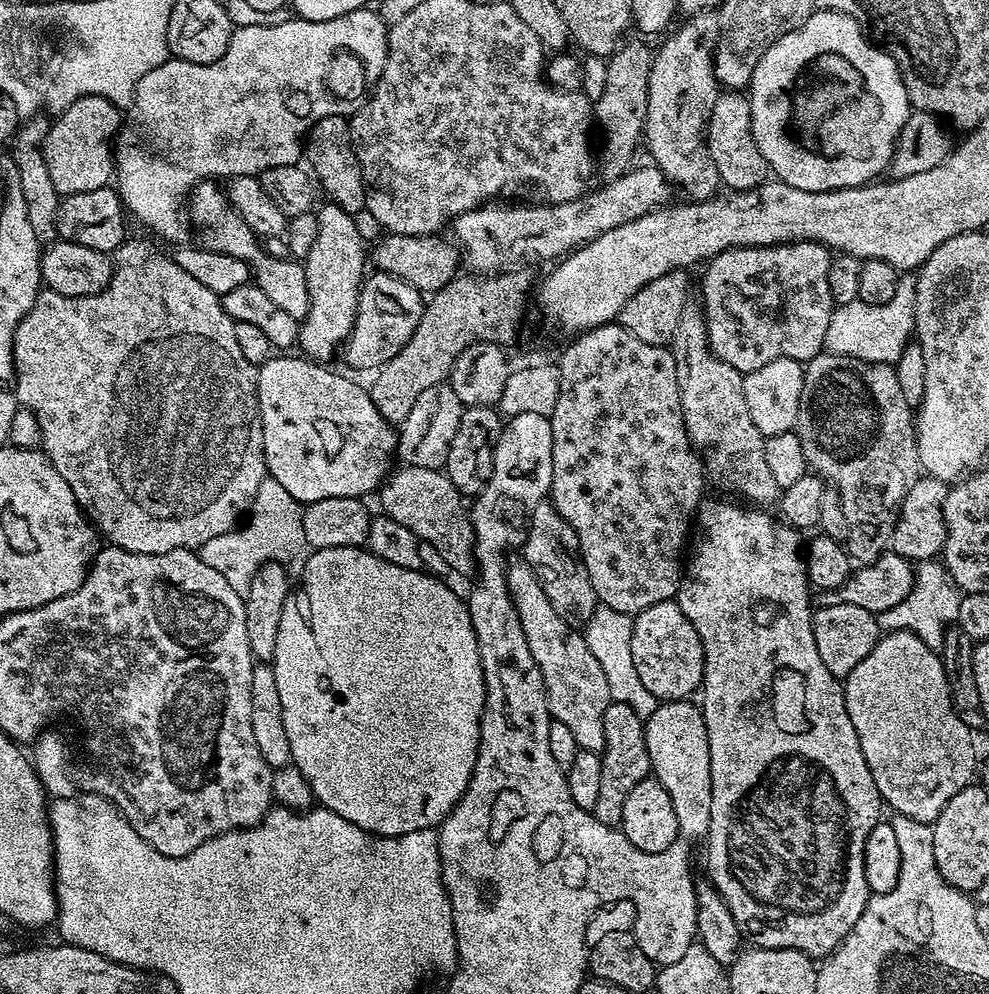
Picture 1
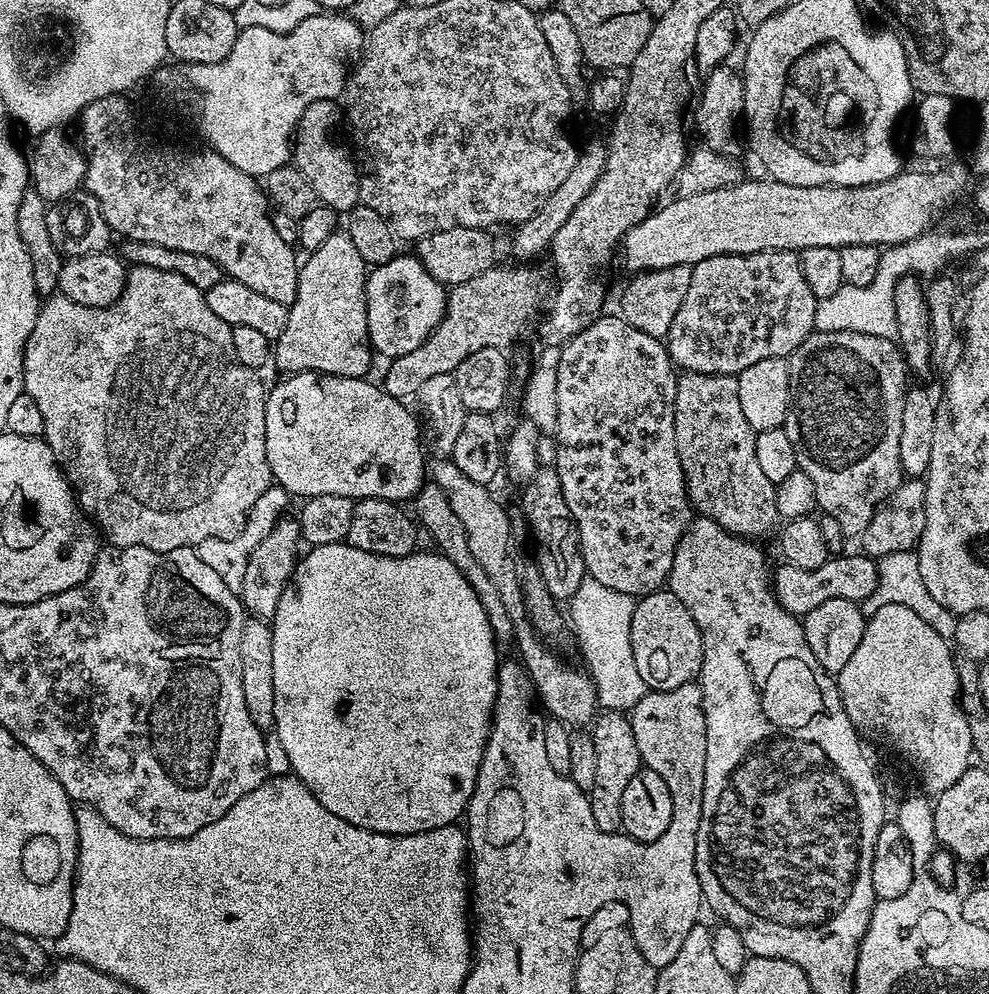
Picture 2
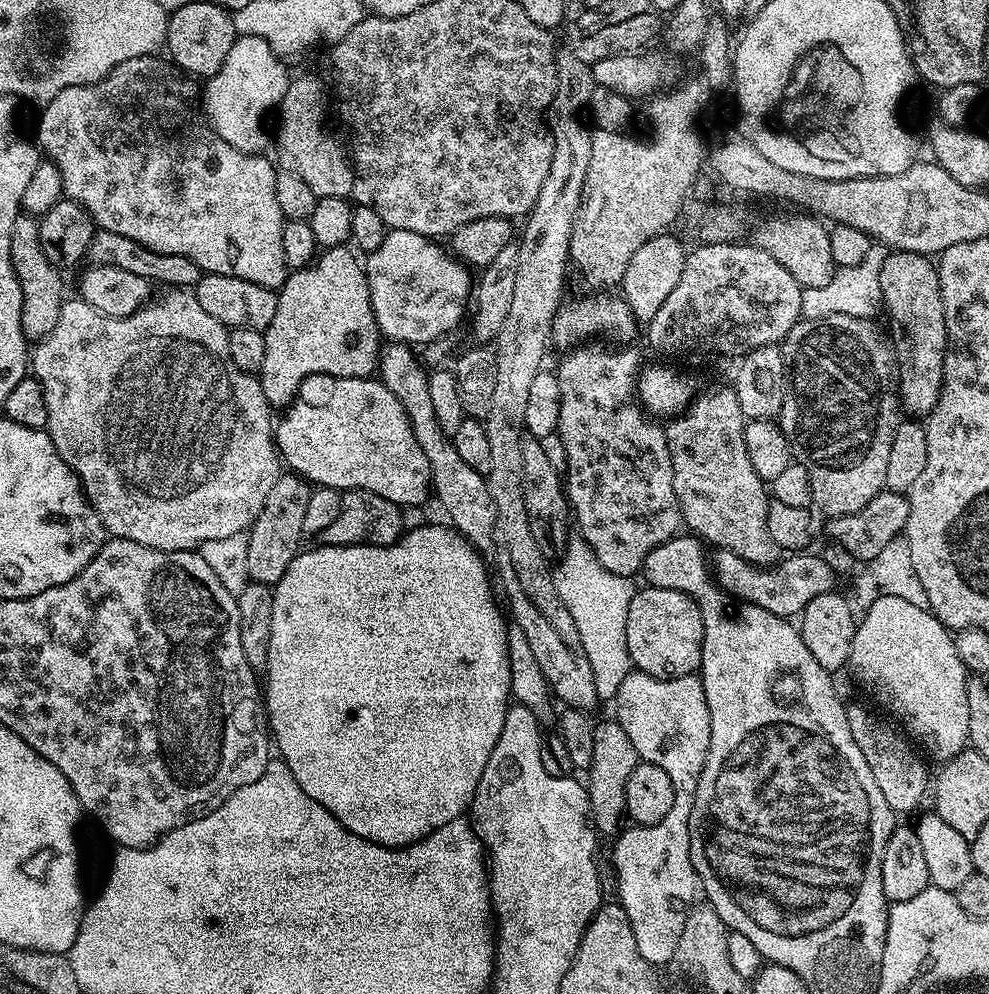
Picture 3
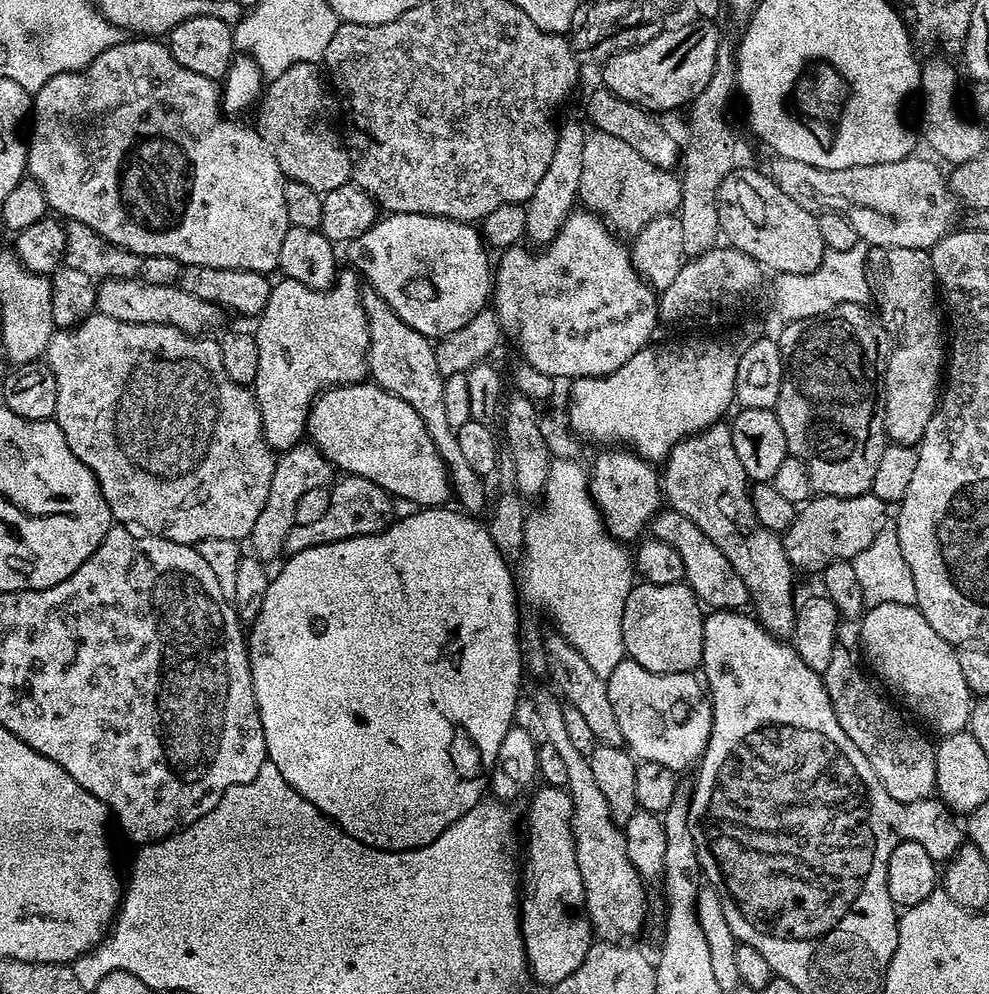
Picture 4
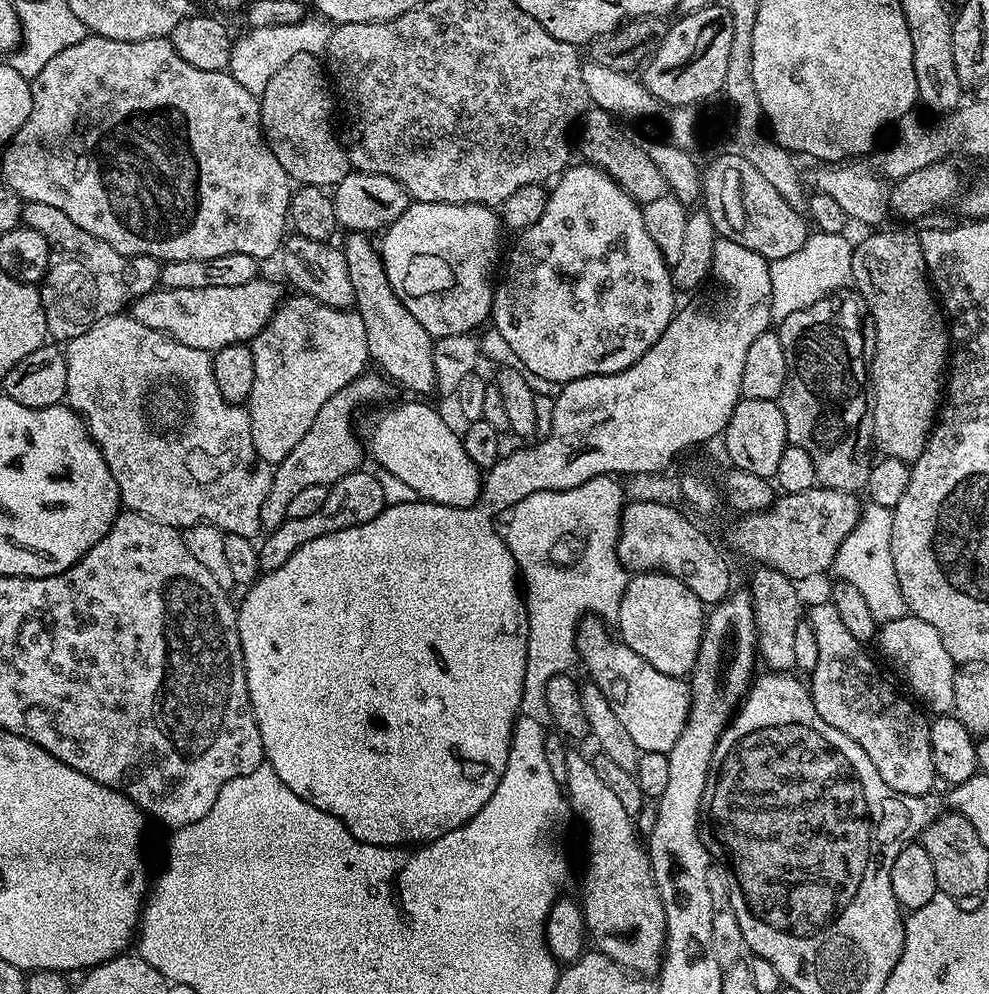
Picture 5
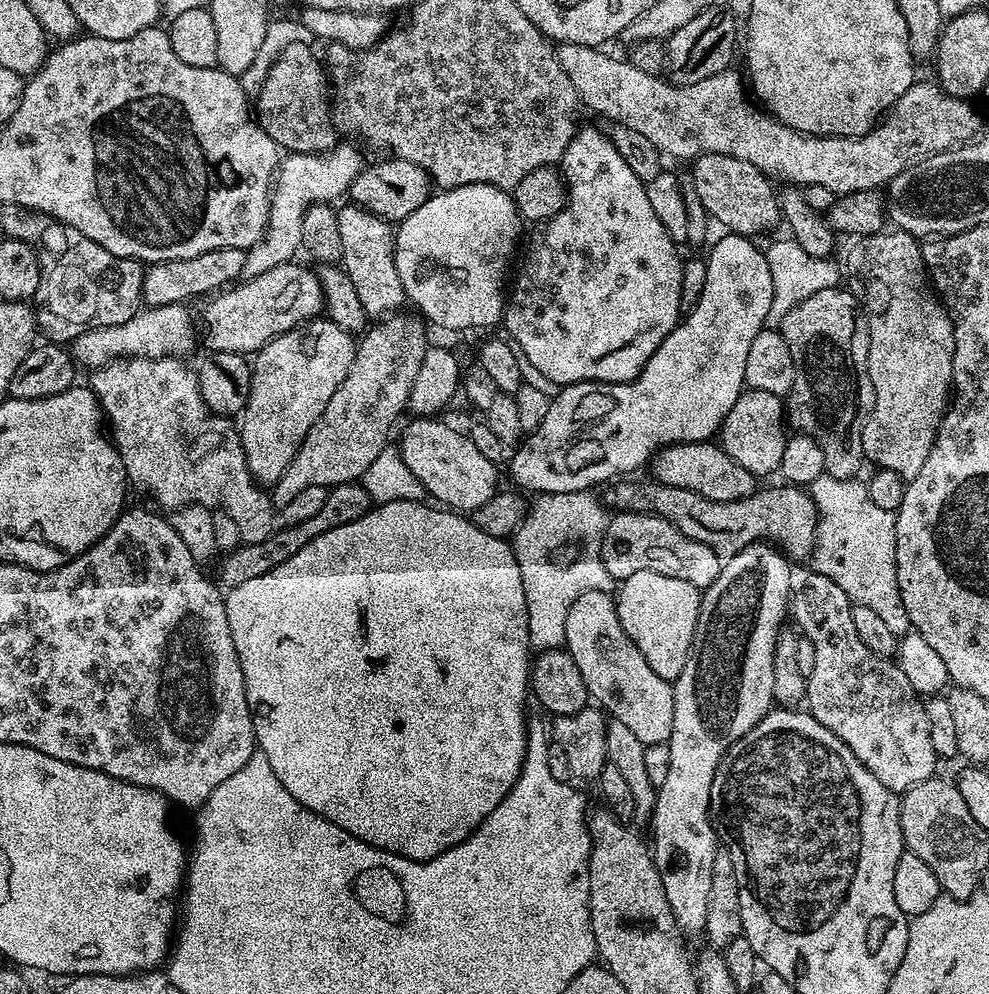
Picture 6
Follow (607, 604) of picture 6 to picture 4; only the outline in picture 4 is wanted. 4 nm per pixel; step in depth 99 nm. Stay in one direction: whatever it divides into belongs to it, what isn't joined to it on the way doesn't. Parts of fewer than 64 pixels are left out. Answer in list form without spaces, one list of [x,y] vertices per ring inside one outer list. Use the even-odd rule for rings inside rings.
[[[625,658],[606,679],[610,706],[614,706],[622,734],[630,738],[630,751],[637,761],[658,762],[683,774],[704,755],[712,733],[712,701],[699,675],[658,674]]]

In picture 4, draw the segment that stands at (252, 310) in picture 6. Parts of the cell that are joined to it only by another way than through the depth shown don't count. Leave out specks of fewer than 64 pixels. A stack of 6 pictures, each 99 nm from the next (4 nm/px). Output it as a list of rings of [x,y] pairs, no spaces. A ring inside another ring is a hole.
[[[117,276],[103,280],[98,286],[95,311],[106,318],[118,318],[118,322],[165,324],[193,334],[211,333],[211,328],[218,327],[225,316],[218,305],[204,302],[202,298],[194,298],[194,294],[186,294],[186,290],[176,284],[154,286],[142,280]]]

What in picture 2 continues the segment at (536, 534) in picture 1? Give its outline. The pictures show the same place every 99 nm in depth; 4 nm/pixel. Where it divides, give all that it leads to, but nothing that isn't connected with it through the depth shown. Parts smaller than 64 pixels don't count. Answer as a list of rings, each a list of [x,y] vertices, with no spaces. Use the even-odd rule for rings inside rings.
[[[537,467],[535,474],[523,485],[524,497],[520,504],[524,507],[522,515],[527,531],[532,531],[532,540],[536,543],[534,563],[546,582],[546,590],[550,590],[558,602],[568,602],[586,578],[584,559],[580,553],[580,535],[572,520],[570,506],[566,506],[566,498],[562,498],[562,482],[558,482],[555,467],[544,467]]]

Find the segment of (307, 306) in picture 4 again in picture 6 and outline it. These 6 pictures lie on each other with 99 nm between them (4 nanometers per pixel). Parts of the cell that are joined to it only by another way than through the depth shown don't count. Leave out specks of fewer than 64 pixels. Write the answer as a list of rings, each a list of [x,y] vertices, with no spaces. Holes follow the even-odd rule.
[[[317,318],[298,327],[275,336],[266,347],[255,353],[252,364],[252,381],[250,394],[244,403],[244,410],[238,420],[240,441],[244,447],[244,457],[248,470],[256,477],[256,483],[261,486],[275,486],[278,478],[286,474],[286,466],[294,458],[298,446],[306,438],[310,426],[318,422],[318,414],[326,410],[326,402],[334,395],[334,390],[342,386],[342,378],[346,378],[346,370],[350,370],[350,362],[354,362],[357,341],[353,333],[334,326],[327,318]]]

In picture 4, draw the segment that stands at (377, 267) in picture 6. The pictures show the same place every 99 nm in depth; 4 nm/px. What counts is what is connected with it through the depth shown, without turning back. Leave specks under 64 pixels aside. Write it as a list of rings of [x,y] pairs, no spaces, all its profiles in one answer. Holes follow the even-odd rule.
[[[371,286],[361,291],[360,297],[366,310],[366,322],[370,334],[370,346],[368,347],[368,376],[371,383],[377,384],[382,390],[394,394],[394,398],[402,398],[406,406],[410,406],[422,418],[426,426],[426,434],[434,442],[442,462],[448,468],[448,479],[452,482],[454,500],[463,511],[469,514],[480,514],[490,504],[488,492],[484,489],[485,477],[474,474],[466,458],[462,455],[462,449],[458,446],[456,429],[450,426],[446,415],[446,405],[442,399],[442,386],[444,375],[438,370],[438,358],[433,341],[427,336],[418,334],[414,326],[406,326],[394,310],[390,310],[390,302],[382,298]]]

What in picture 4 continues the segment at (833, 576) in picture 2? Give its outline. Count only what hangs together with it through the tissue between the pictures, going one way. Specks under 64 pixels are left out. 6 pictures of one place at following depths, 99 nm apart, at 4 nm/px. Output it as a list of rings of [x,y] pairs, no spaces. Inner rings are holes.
[[[671,506],[665,507],[653,516],[650,532],[655,539],[674,546],[674,550],[682,554],[684,580],[701,605],[712,610],[744,610],[749,607],[746,582],[742,582],[738,570],[726,562],[726,554],[722,554],[722,550],[718,550],[718,546],[714,546],[714,542],[710,542],[710,538],[686,518],[686,514],[676,512]]]

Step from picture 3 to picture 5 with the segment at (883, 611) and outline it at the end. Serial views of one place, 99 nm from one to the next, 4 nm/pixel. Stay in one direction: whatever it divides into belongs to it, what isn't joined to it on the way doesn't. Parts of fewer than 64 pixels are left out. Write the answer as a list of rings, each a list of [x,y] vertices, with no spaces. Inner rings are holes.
[[[911,614],[897,620],[885,620],[878,628],[879,644],[881,654],[900,671],[901,678],[912,687],[911,695],[920,696],[921,705],[929,704],[936,714],[953,711],[954,674],[958,665],[950,658],[950,654],[946,654],[946,646],[942,646],[942,638],[938,638],[938,630],[934,630],[930,622],[922,622],[922,618]]]

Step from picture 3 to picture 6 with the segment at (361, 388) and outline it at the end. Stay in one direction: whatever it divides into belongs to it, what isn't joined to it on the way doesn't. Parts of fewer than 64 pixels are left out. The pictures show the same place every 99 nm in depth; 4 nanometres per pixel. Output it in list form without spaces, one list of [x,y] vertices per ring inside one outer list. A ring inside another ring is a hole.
[[[412,418],[400,436],[398,450],[414,478],[422,482],[425,493],[445,509],[471,514],[482,502],[496,495],[498,466],[475,449],[474,442],[463,431],[455,432],[440,418]]]

